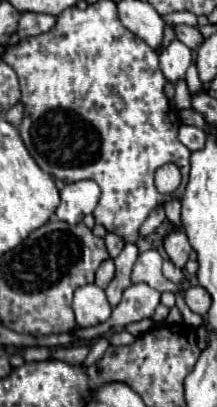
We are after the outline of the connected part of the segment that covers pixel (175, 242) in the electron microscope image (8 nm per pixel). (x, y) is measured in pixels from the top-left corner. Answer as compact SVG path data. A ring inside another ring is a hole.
M172 231L170 235L166 235L166 239L164 239L164 249L166 249L170 261L172 261L176 267L184 269L188 257L190 257L190 251L192 251L186 233L184 233L184 231Z

